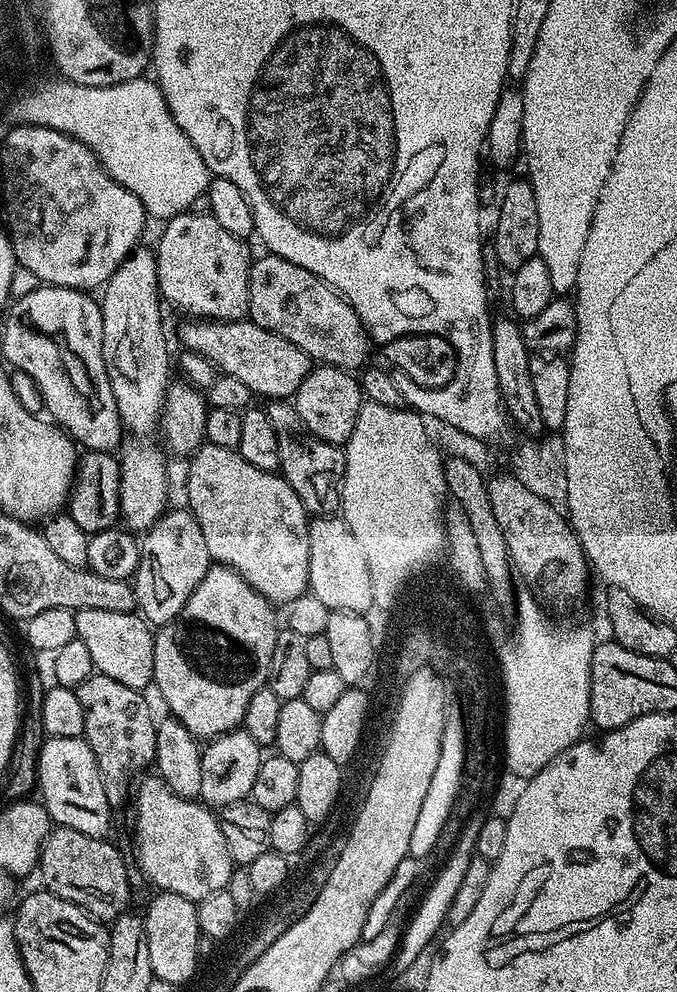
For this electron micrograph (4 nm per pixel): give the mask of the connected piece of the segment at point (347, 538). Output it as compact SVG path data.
M336 514L315 517L308 525L310 538L310 566L308 586L331 611L367 613L373 607L370 570L366 566L366 554L358 546L358 538L346 521Z

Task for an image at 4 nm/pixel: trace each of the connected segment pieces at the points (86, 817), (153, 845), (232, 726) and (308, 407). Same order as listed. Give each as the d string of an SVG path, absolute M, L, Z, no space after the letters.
M47 737L40 745L40 761L36 767L38 796L53 825L82 830L82 834L107 837L114 810L108 804L102 786L102 774L94 758L94 750L83 738Z
M159 774L151 775L141 775L134 788L136 825L133 826L132 832L136 835L136 860L140 863L145 878L153 884L153 889L182 894L182 898L197 902L206 898L206 894L225 891L234 865L230 850L226 850L226 838L222 838L217 813L196 800L181 800L172 793L170 786L166 786Z
M213 566L202 578L202 582L198 582L198 586L194 590L194 594L190 594L190 598L186 602L186 606L182 606L182 610L174 619L163 625L155 633L154 636L154 688L160 691L160 696L164 699L164 704L169 708L171 715L175 719L182 722L182 726L186 726L186 730L190 730L190 734L197 738L211 738L220 736L223 732L231 732L239 729L244 723L244 715L246 714L246 706L250 703L250 698L260 688L265 687L268 683L268 667L270 666L270 658L274 654L274 642L276 641L276 633L278 625L276 625L276 612L274 607L267 598L251 588L250 585L234 571L232 568L223 566Z
M329 364L313 367L312 371L306 374L302 386L298 386L294 397L294 407L304 423L304 429L319 440L337 446L347 445L354 430L354 422L358 422L358 410L363 403L365 399L360 391L359 379L351 371Z

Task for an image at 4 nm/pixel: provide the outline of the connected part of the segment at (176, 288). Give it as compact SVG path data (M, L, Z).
M189 210L176 216L163 225L164 233L160 241L154 244L156 253L156 269L158 270L158 286L160 295L168 300L188 318L202 320L242 320L248 314L248 256L247 243L230 234L220 226L208 212Z

